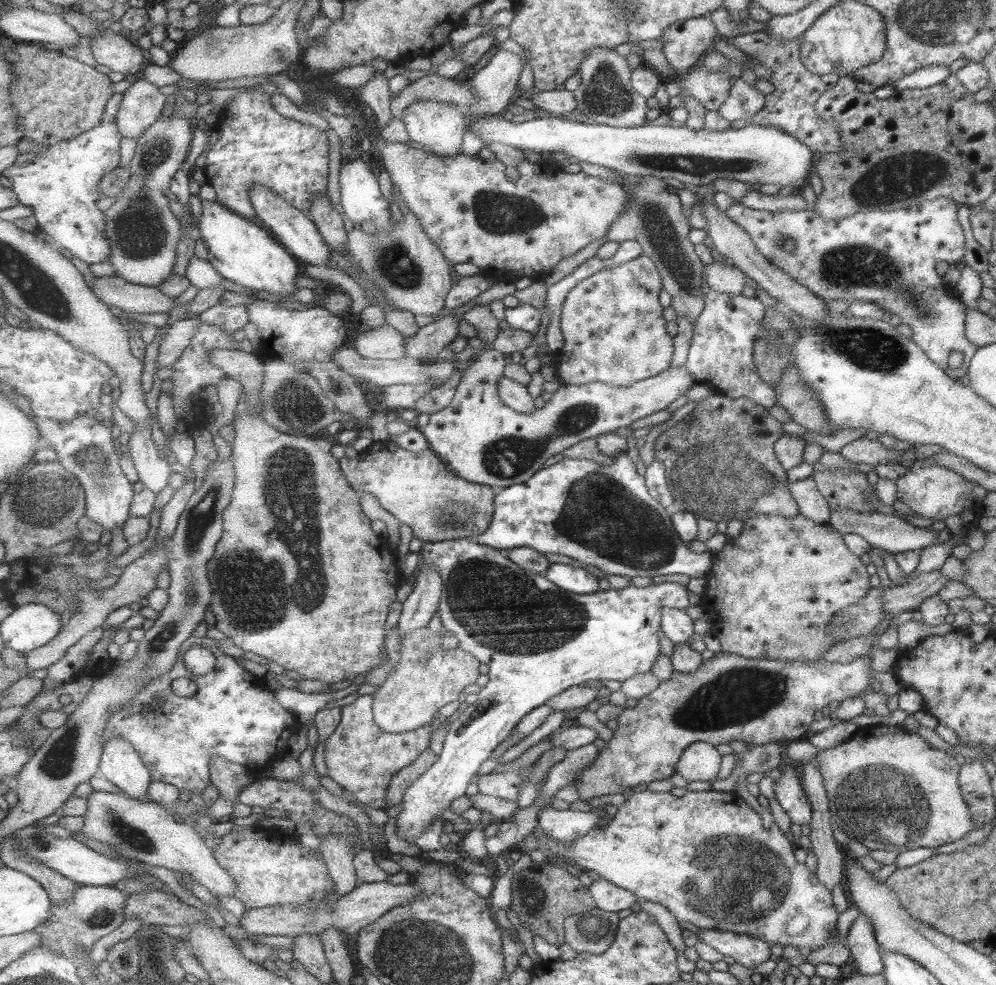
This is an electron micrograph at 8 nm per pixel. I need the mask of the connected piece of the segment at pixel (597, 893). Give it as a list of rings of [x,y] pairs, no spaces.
[[[602,877],[593,881],[588,889],[596,906],[607,912],[618,913],[630,909],[640,900],[632,892],[626,891]]]

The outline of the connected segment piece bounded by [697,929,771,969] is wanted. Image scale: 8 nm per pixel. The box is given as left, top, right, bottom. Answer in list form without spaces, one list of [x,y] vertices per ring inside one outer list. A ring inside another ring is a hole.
[[[701,930],[698,940],[725,957],[732,957],[733,962],[751,969],[766,962],[771,956],[771,944],[750,935],[738,935],[720,930]]]

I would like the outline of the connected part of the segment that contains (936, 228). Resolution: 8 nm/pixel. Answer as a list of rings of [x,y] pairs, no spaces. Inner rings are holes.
[[[938,197],[905,209],[856,212],[853,216],[838,221],[826,221],[818,217],[812,209],[768,212],[752,210],[742,203],[733,203],[725,214],[750,235],[760,254],[820,298],[826,301],[842,299],[848,304],[856,299],[866,300],[874,302],[892,315],[898,315],[901,322],[908,324],[913,330],[911,338],[932,362],[943,368],[949,377],[958,380],[967,374],[978,346],[972,344],[965,335],[967,306],[958,297],[951,295],[950,286],[942,281],[943,276],[940,276],[936,269],[939,262],[955,264],[965,257],[966,239],[958,221],[959,208],[962,206],[949,197]],[[779,236],[789,236],[795,240],[795,249],[791,253],[777,243]],[[953,352],[964,353],[960,368],[952,368],[949,365],[949,356]]]

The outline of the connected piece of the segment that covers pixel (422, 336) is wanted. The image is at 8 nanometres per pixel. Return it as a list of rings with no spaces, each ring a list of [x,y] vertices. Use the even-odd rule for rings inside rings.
[[[448,311],[439,321],[435,321],[434,323],[430,323],[429,325],[422,327],[421,331],[417,335],[407,337],[407,356],[410,358],[427,360],[427,356],[440,355],[441,352],[449,346],[449,344],[452,344],[452,342],[460,336],[460,321],[458,321],[458,318],[464,318],[464,316],[459,317],[456,316],[453,311]]]

